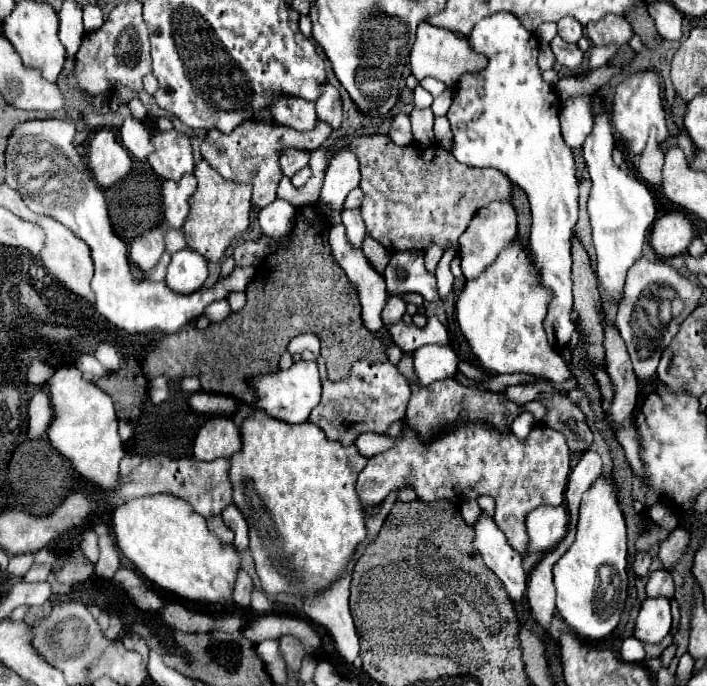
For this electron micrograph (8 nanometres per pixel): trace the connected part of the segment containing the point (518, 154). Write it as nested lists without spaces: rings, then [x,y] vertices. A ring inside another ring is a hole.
[[[492,14],[488,18],[482,18],[470,32],[468,36],[468,42],[470,42],[470,48],[478,54],[482,54],[488,64],[486,68],[478,70],[478,72],[466,72],[460,76],[458,84],[456,84],[456,92],[452,96],[452,106],[446,114],[446,118],[450,120],[450,126],[452,126],[452,134],[454,134],[454,146],[452,146],[452,156],[466,164],[466,166],[472,166],[472,168],[494,168],[494,170],[500,170],[502,174],[506,174],[514,184],[518,184],[526,196],[528,196],[528,202],[530,202],[530,210],[532,210],[532,234],[530,234],[530,250],[532,250],[532,256],[534,256],[534,266],[538,270],[538,284],[542,288],[546,288],[550,294],[552,294],[552,300],[550,300],[550,306],[548,306],[548,314],[544,318],[544,330],[546,330],[546,336],[548,336],[548,342],[550,346],[566,346],[574,334],[574,322],[572,322],[572,236],[574,236],[574,226],[576,226],[576,220],[578,220],[578,180],[576,180],[576,166],[574,166],[574,156],[572,156],[572,150],[564,144],[562,140],[562,134],[560,134],[560,124],[558,124],[558,112],[560,112],[560,100],[558,100],[558,94],[554,92],[554,88],[550,84],[546,84],[542,80],[542,74],[540,74],[540,68],[536,64],[536,58],[538,58],[538,38],[528,32],[520,20],[514,16],[514,14]]]

